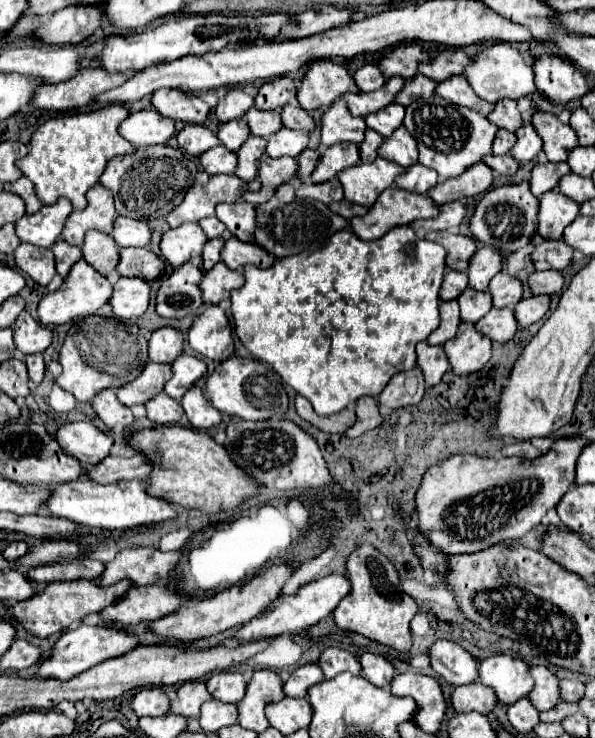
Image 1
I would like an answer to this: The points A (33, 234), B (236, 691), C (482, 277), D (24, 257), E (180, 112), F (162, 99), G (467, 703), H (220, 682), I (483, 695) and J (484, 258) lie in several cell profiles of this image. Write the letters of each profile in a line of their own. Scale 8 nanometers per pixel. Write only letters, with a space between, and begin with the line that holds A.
A
B H
C J
D
E F
G I

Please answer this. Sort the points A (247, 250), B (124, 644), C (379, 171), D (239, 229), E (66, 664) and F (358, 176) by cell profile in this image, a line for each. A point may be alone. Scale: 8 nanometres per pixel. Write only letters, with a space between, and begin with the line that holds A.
A
B E
C F
D

